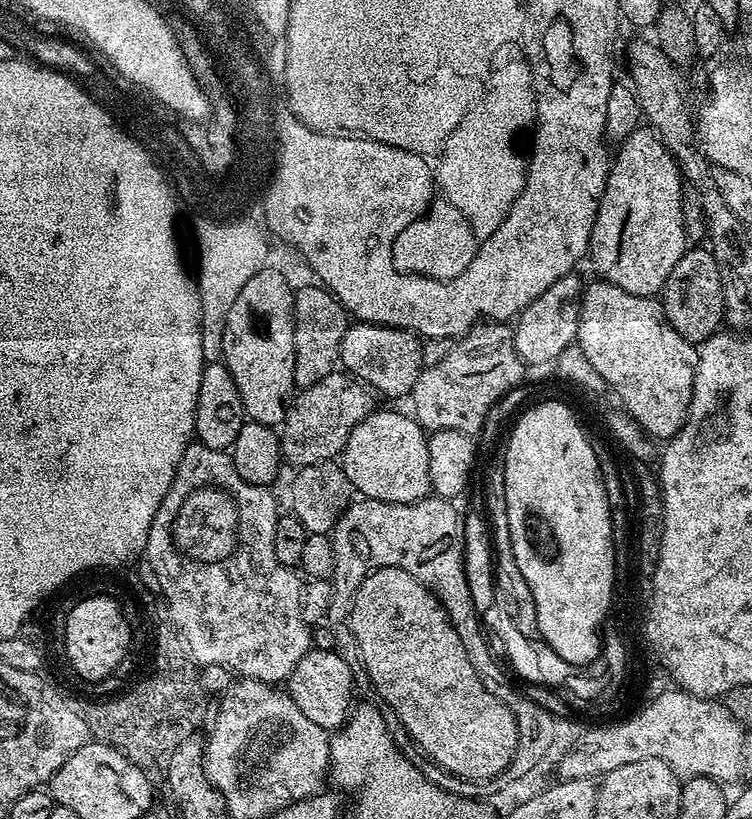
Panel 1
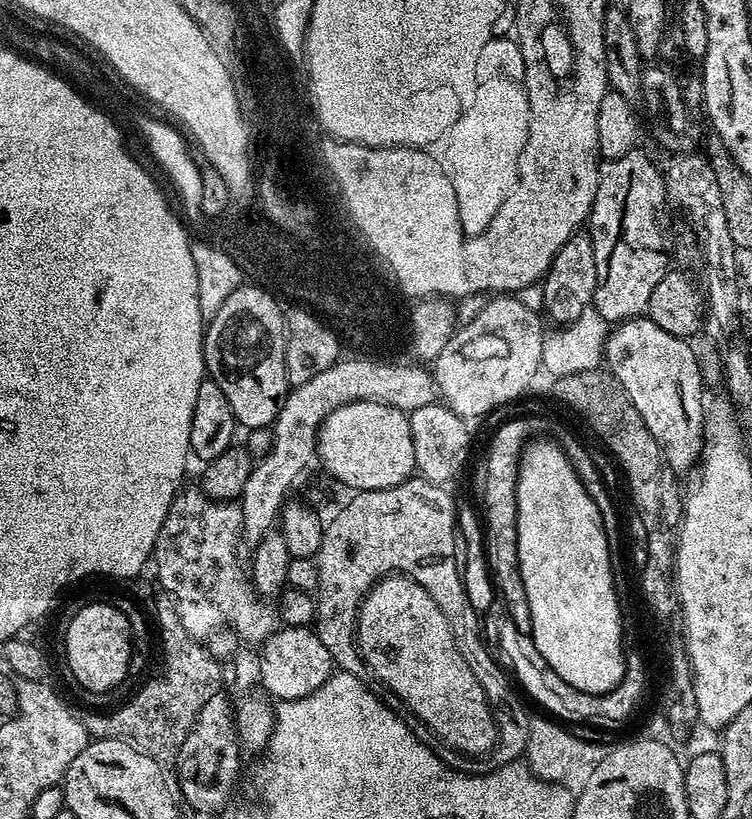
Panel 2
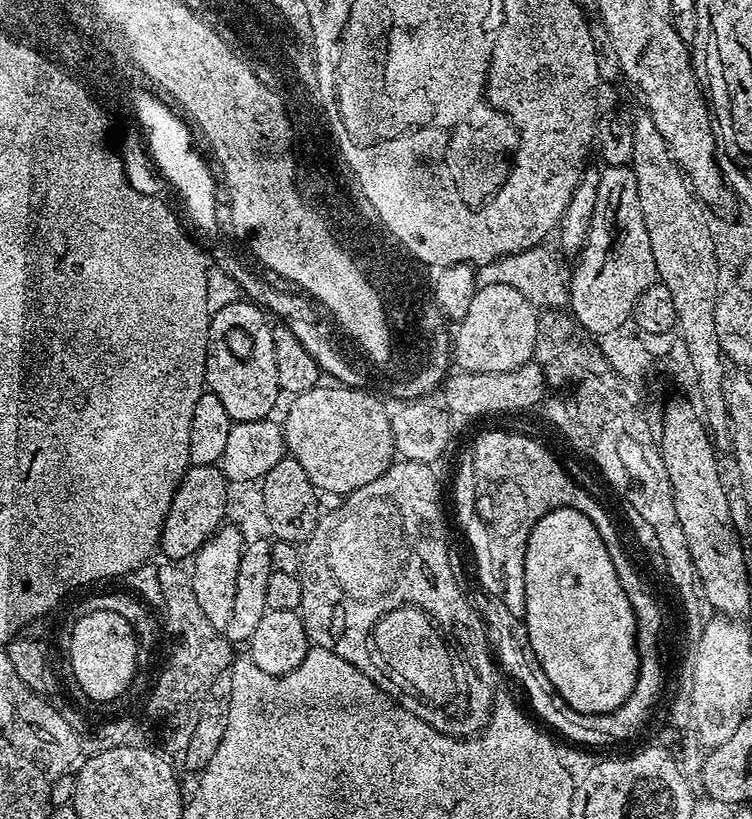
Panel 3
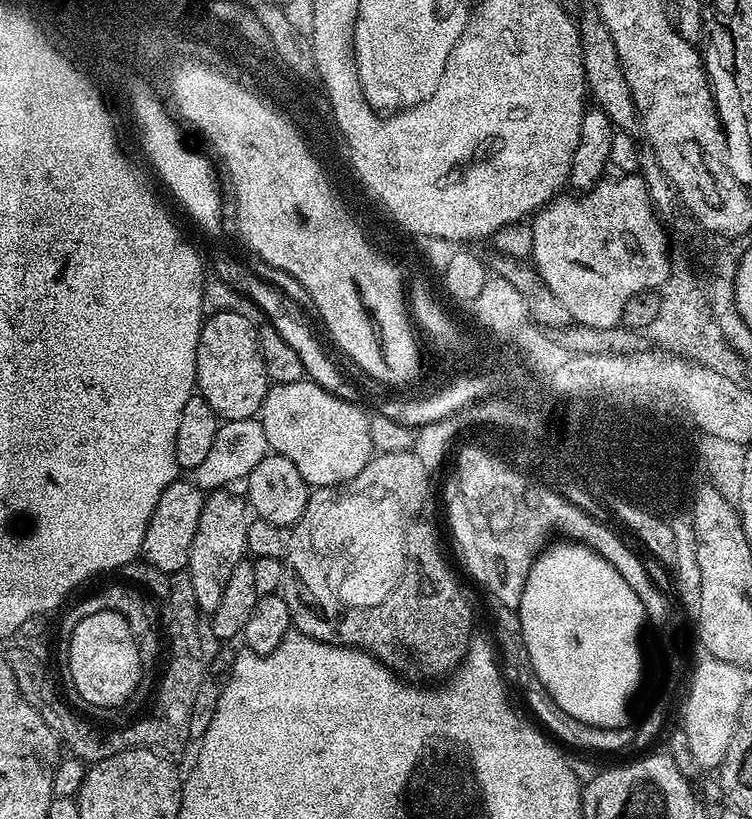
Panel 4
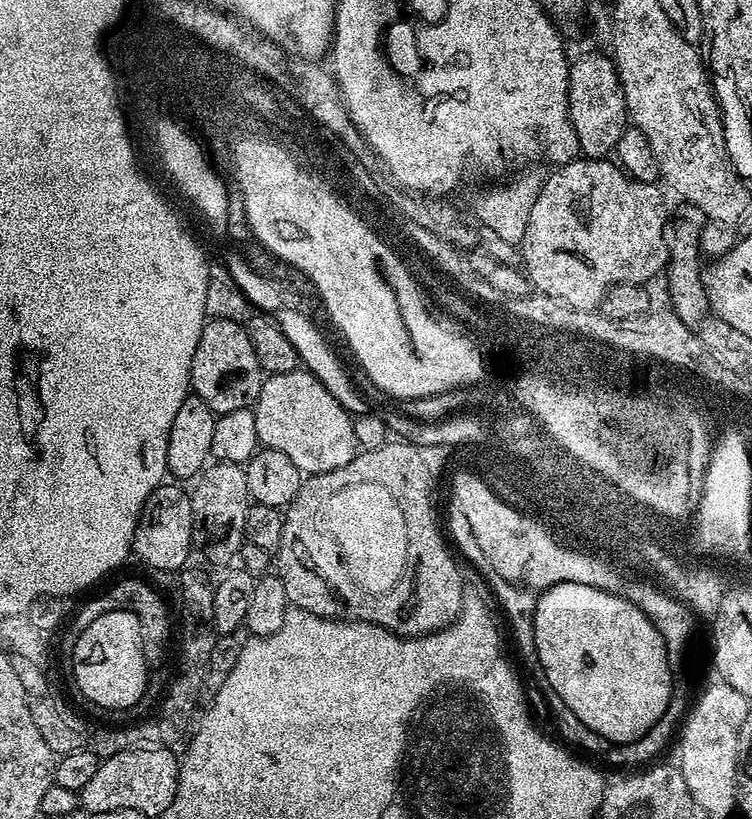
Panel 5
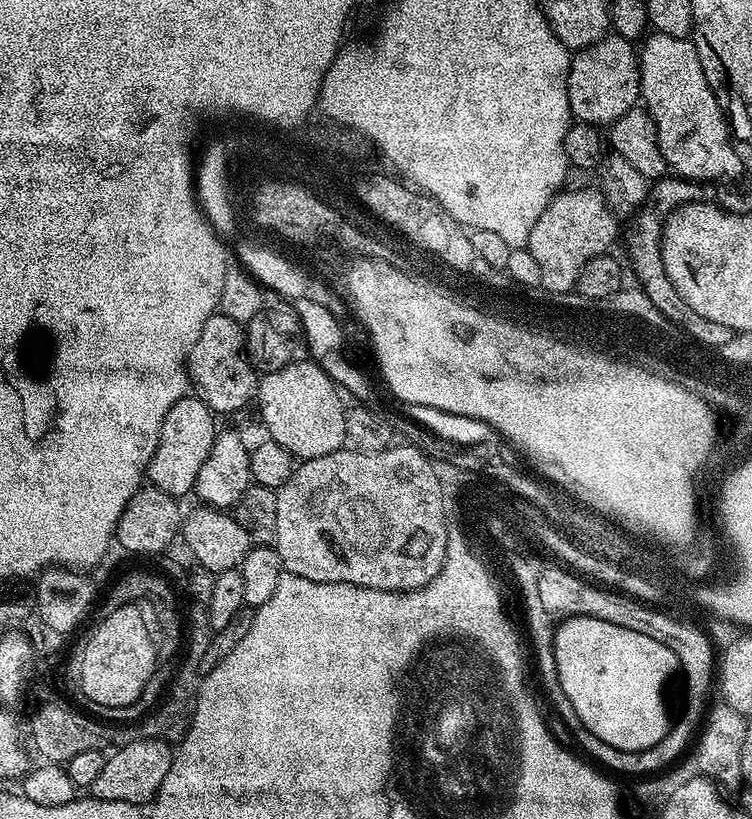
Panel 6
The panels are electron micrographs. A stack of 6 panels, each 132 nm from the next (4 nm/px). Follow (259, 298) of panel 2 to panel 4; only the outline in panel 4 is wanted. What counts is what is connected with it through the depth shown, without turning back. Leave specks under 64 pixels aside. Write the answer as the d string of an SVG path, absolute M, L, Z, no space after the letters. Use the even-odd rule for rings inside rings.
M233 312L214 314L207 317L200 326L200 341L196 355L196 386L199 395L215 410L221 421L255 417L268 393L270 381L262 362L256 330L257 325L253 321Z

